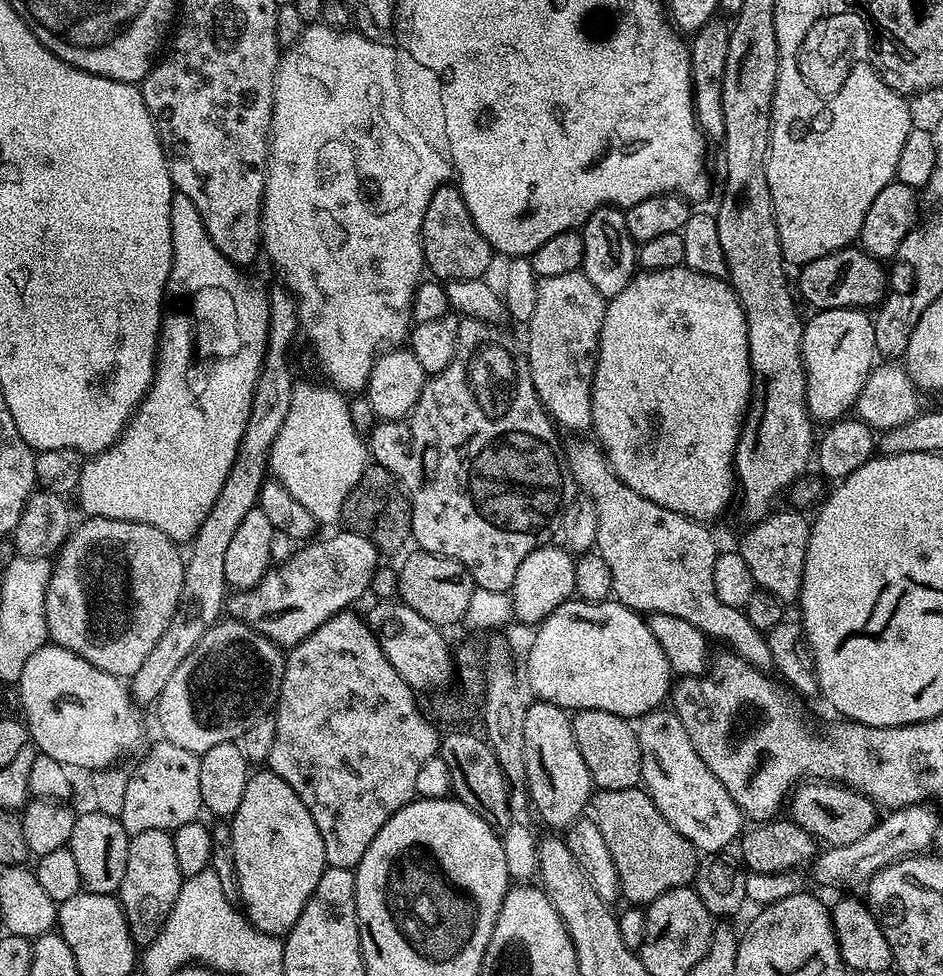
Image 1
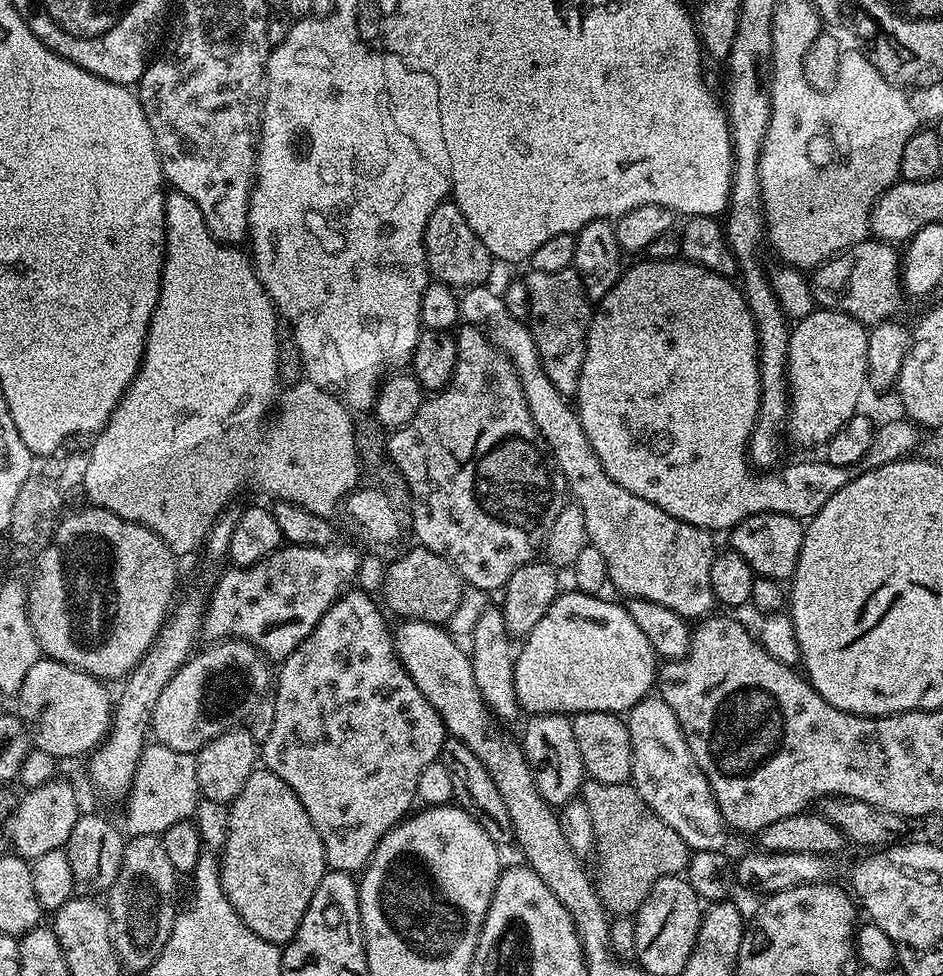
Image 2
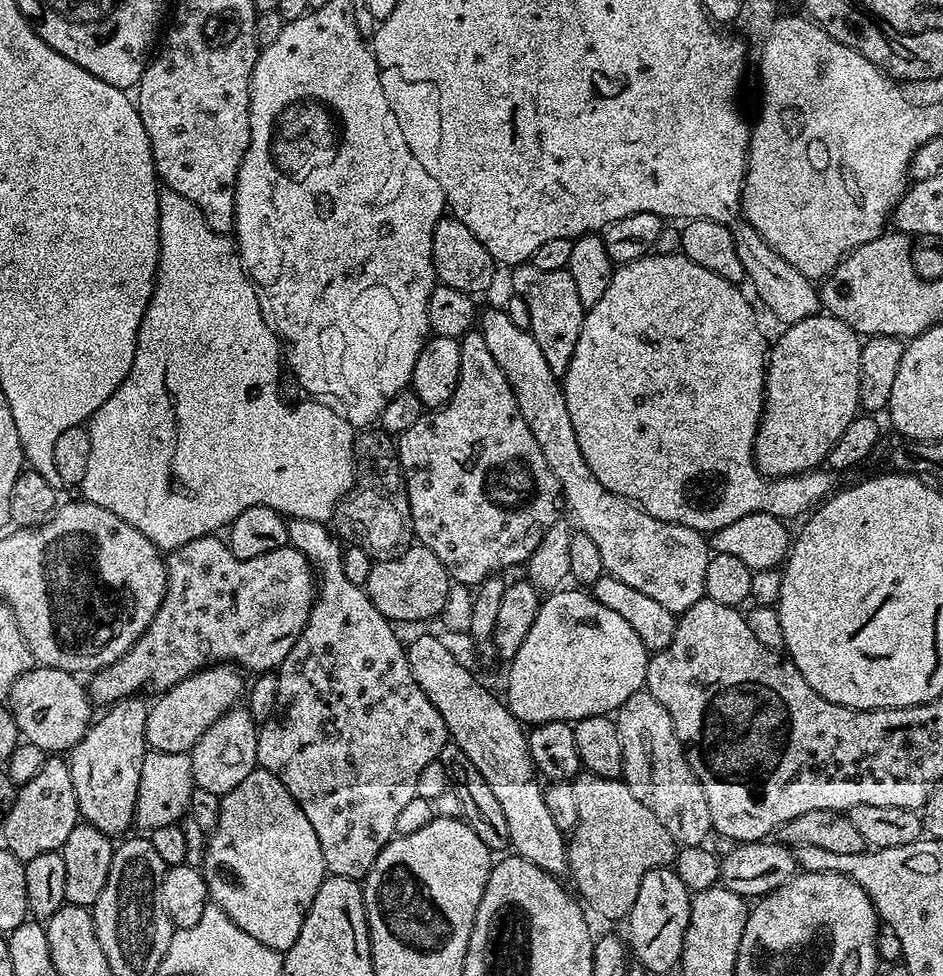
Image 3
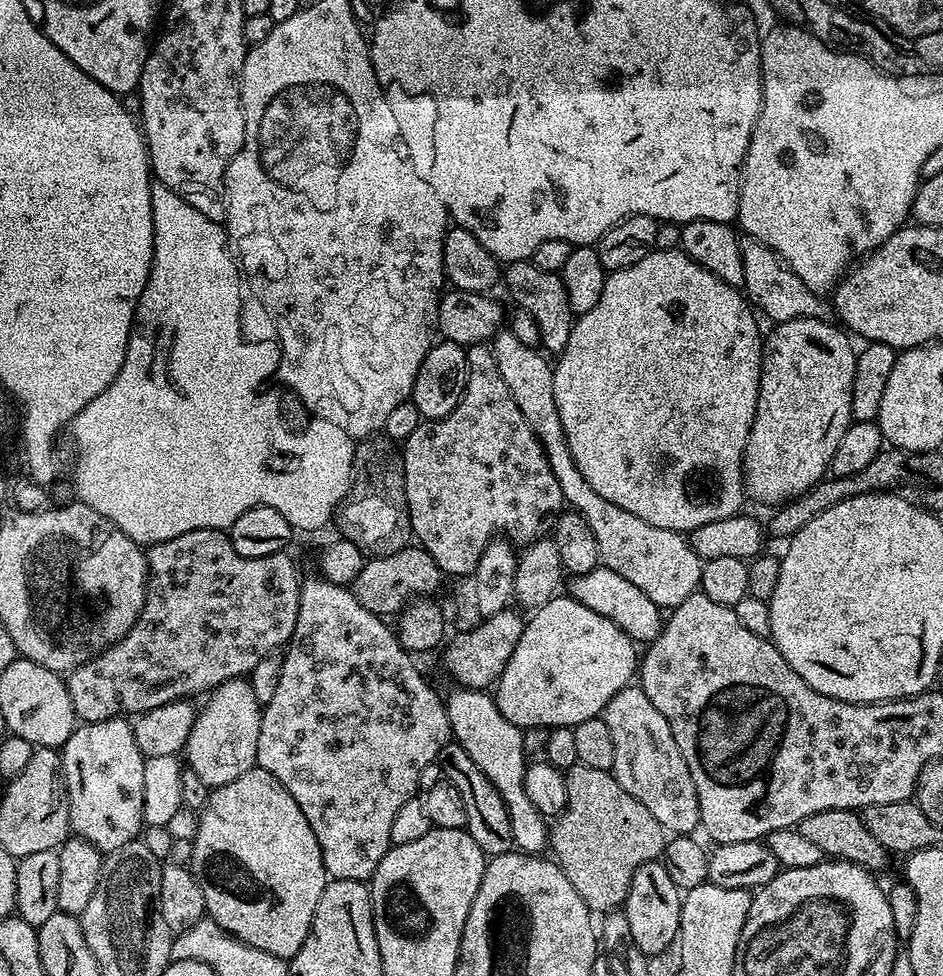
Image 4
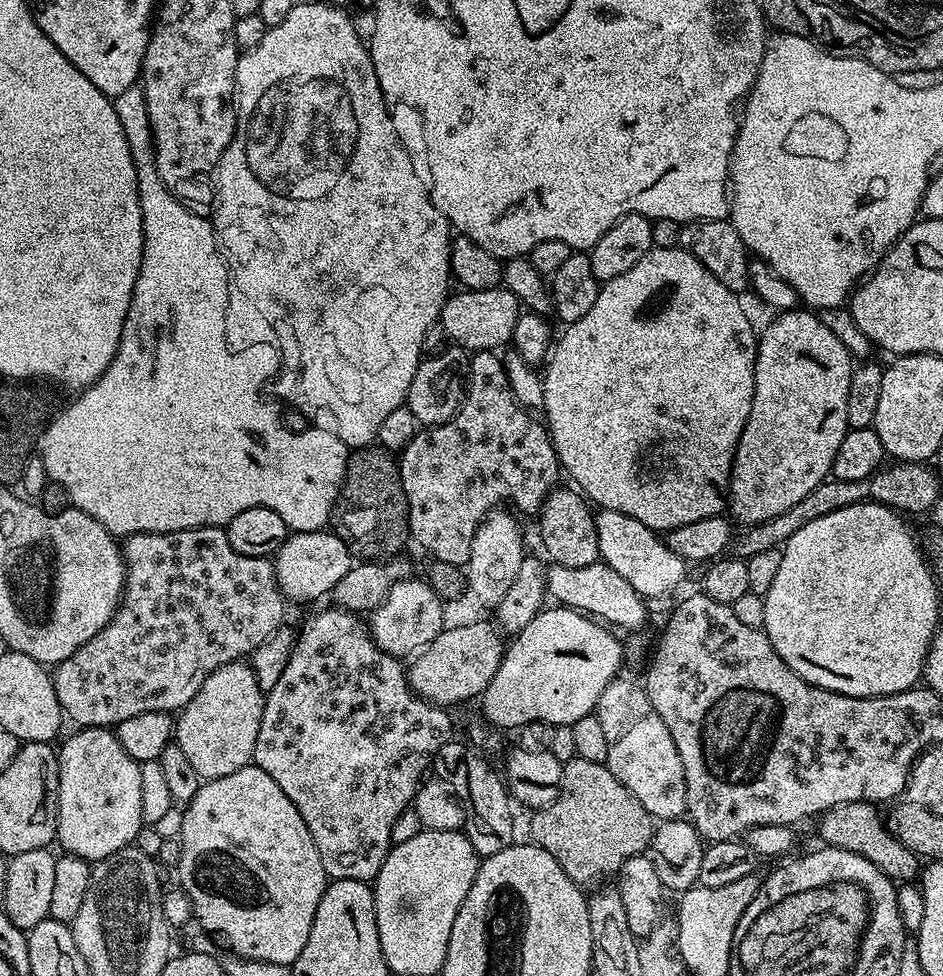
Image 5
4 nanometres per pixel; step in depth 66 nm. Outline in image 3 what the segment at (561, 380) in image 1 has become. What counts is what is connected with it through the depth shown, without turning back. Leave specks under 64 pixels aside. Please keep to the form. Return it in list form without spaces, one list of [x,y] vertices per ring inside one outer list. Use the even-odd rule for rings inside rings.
[[[531,262],[515,265],[512,272],[512,289],[515,295],[526,302],[530,313],[531,326],[529,332],[541,347],[546,362],[556,375],[563,375],[573,356],[574,346],[577,345],[578,334],[581,333],[581,324],[584,321],[586,306],[578,297],[574,278],[570,277],[567,269],[562,271],[541,270]]]

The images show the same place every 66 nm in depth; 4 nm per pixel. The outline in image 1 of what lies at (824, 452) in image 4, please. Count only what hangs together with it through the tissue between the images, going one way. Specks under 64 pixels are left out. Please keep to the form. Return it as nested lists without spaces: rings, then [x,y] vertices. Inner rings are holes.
[[[826,308],[812,315],[816,316],[807,317],[802,334],[804,374],[808,377],[806,402],[808,413],[811,414],[813,421],[831,422],[847,417],[855,409],[858,394],[877,363],[873,317],[863,308]]]

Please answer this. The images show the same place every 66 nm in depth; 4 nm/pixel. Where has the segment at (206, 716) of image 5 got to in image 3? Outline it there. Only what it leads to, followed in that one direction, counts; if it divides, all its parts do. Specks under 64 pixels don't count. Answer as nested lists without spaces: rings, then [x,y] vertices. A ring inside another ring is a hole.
[[[233,706],[208,727],[206,734],[198,738],[191,750],[192,783],[202,790],[210,790],[215,796],[225,796],[246,774],[256,767],[256,734],[258,722],[249,714],[247,707]]]

